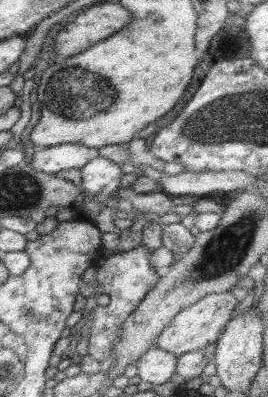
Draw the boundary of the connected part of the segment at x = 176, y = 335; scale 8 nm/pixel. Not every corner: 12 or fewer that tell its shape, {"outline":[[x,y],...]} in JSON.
{"outline":[[231,291],[182,309],[158,336],[180,356],[215,344],[239,303]]}

